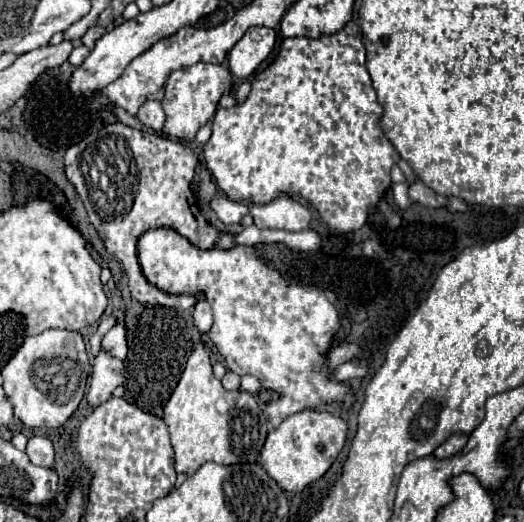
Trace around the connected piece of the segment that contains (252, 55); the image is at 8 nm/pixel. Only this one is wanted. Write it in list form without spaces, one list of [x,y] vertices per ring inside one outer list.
[[[248,28],[228,54],[230,72],[238,78],[250,78],[258,70],[258,66],[272,54],[274,44],[276,32],[272,28]]]

